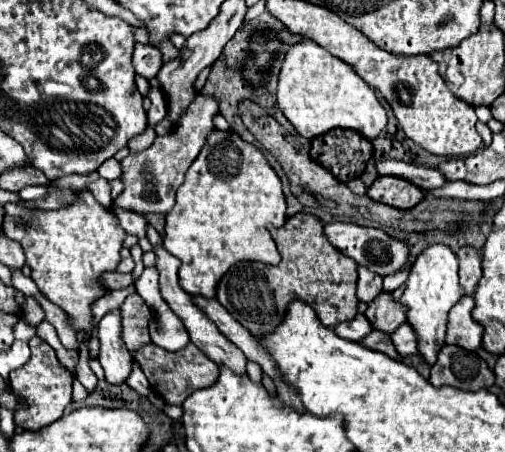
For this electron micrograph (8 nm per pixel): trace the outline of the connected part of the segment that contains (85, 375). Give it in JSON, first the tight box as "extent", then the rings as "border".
{"extent":[76,338,98,393],"border":[[[83,338],[80,345],[79,350],[79,361],[76,366],[76,379],[84,385],[84,389],[88,391],[88,393],[92,393],[92,389],[96,387],[96,383],[98,383],[98,379],[96,379],[96,375],[94,375],[93,371],[89,366],[89,338]]]}

